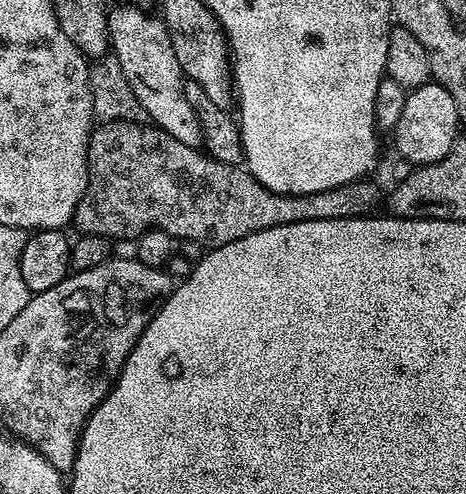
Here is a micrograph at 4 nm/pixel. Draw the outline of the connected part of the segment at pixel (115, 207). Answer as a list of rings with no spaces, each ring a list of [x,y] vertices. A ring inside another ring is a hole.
[[[119,120],[118,122],[110,122],[109,124],[100,124],[99,126],[93,127],[92,136],[88,140],[88,181],[86,182],[86,190],[82,194],[82,198],[78,202],[78,206],[76,207],[76,215],[74,217],[75,227],[80,227],[79,231],[86,236],[104,236],[108,240],[113,242],[119,242],[119,240],[130,240],[130,242],[135,241],[144,232],[148,232],[152,229],[156,229],[158,231],[164,231],[168,236],[171,236],[173,241],[180,242],[180,240],[189,240],[192,244],[208,244],[204,246],[211,246],[212,248],[217,248],[218,246],[222,246],[226,242],[238,242],[238,238],[246,238],[246,234],[254,234],[258,230],[270,230],[270,226],[286,226],[287,224],[293,224],[294,222],[318,222],[319,220],[337,220],[338,218],[350,218],[351,216],[367,216],[369,214],[375,213],[377,211],[376,208],[381,207],[382,204],[382,192],[380,196],[380,188],[376,184],[371,184],[371,179],[365,178],[362,180],[355,180],[353,184],[347,184],[345,188],[335,188],[334,190],[330,190],[329,192],[323,192],[322,194],[314,194],[313,196],[273,196],[272,193],[267,192],[265,188],[260,187],[259,184],[256,183],[256,179],[249,174],[243,167],[237,166],[235,164],[223,164],[222,162],[218,162],[215,158],[210,155],[205,154],[201,151],[200,148],[191,148],[190,146],[185,146],[184,143],[178,142],[178,138],[170,138],[170,134],[166,134],[162,131],[161,128],[157,128],[153,126],[151,123],[146,124],[135,124],[134,122],[122,122]]]

